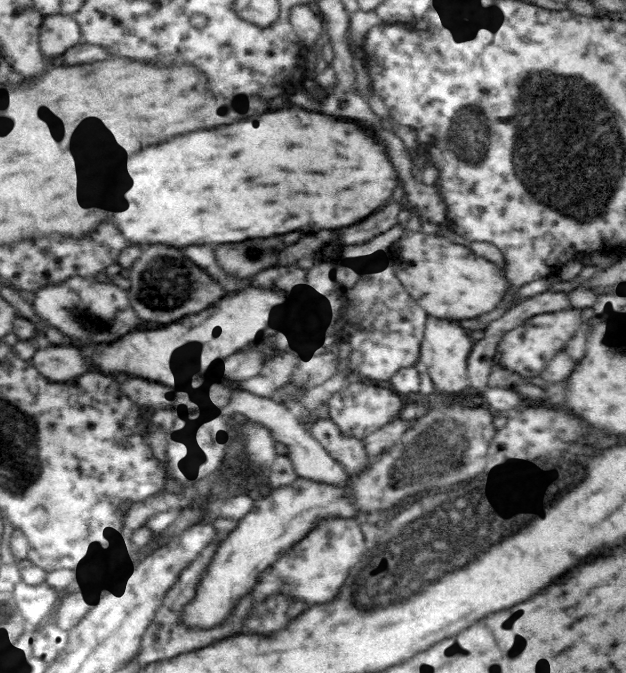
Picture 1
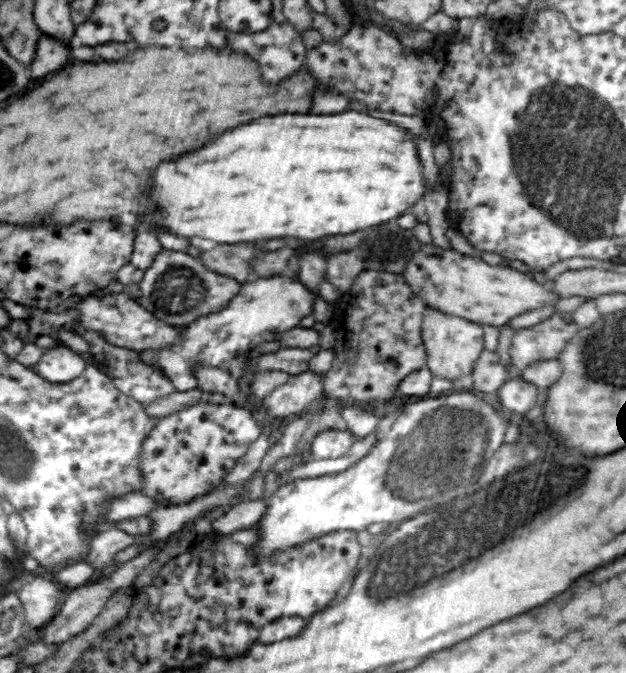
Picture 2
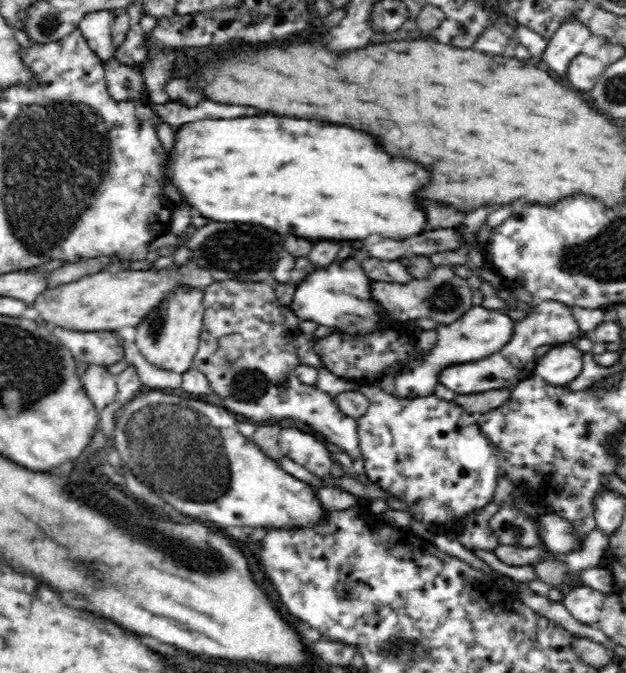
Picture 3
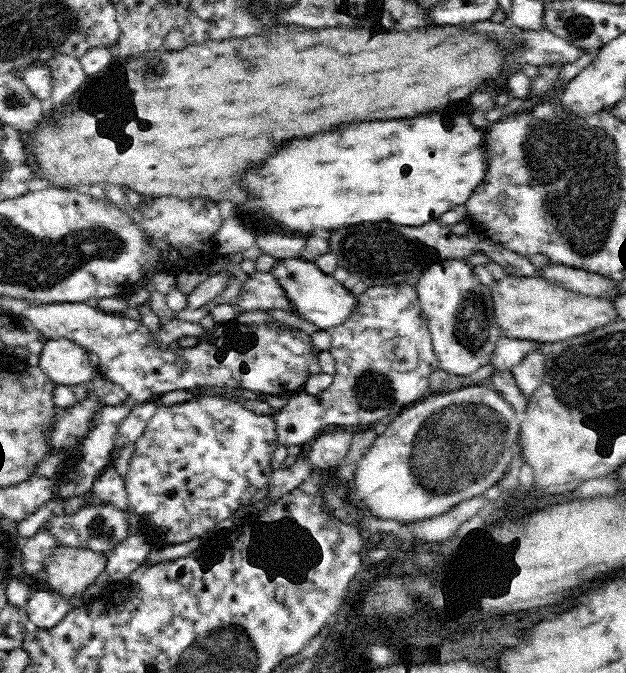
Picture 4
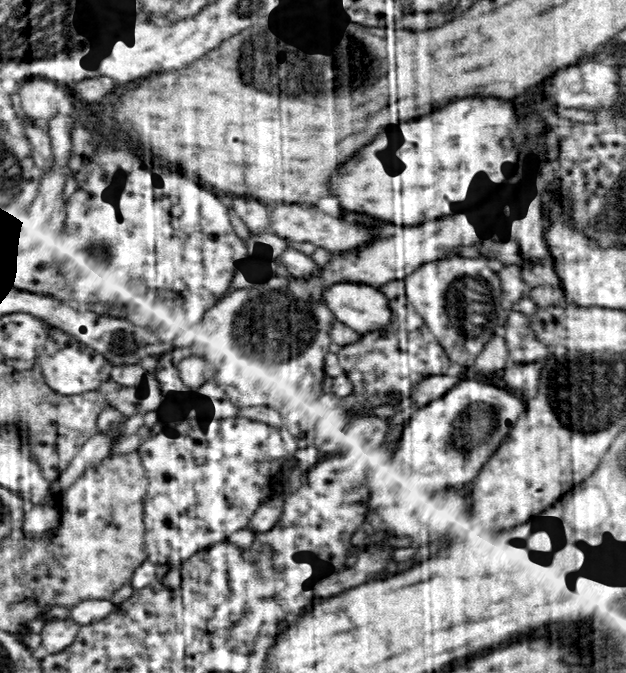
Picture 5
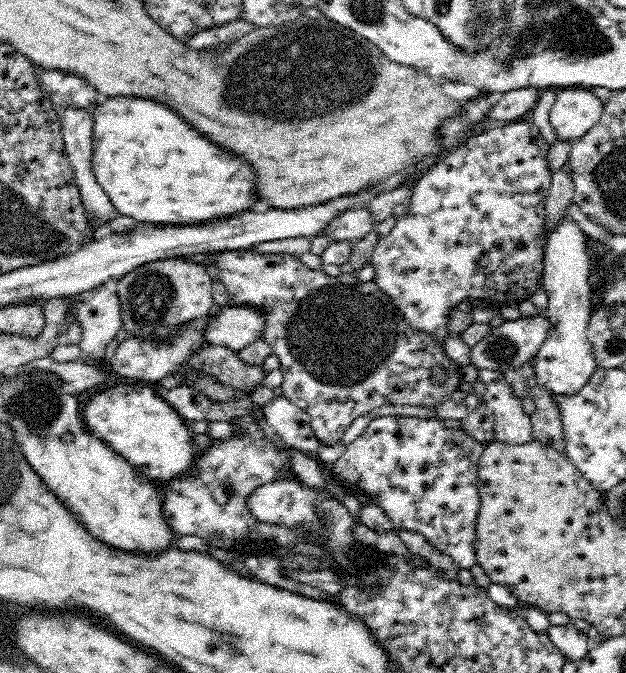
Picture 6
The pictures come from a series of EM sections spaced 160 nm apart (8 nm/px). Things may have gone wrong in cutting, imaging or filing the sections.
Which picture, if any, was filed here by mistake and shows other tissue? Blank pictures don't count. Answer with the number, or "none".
none

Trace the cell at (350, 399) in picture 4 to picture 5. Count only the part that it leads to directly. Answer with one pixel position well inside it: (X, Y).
(390, 363)

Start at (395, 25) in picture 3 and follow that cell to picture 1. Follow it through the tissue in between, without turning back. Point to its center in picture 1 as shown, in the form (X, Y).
(260, 8)

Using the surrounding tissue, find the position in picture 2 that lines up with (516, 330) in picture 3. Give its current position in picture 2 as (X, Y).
(109, 330)

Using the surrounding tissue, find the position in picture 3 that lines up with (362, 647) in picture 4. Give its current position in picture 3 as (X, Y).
(263, 647)

